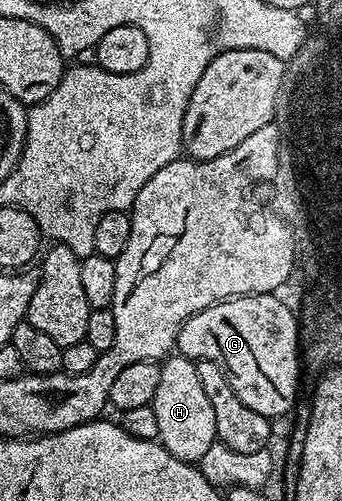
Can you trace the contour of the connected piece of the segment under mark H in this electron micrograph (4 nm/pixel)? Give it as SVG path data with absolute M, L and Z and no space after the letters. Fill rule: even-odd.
M177 353L161 360L160 382L152 406L156 413L157 442L161 443L168 453L172 453L172 457L198 465L204 453L207 453L217 440L218 434L216 413L212 413L212 404L204 394L204 384L200 382L195 360Z

